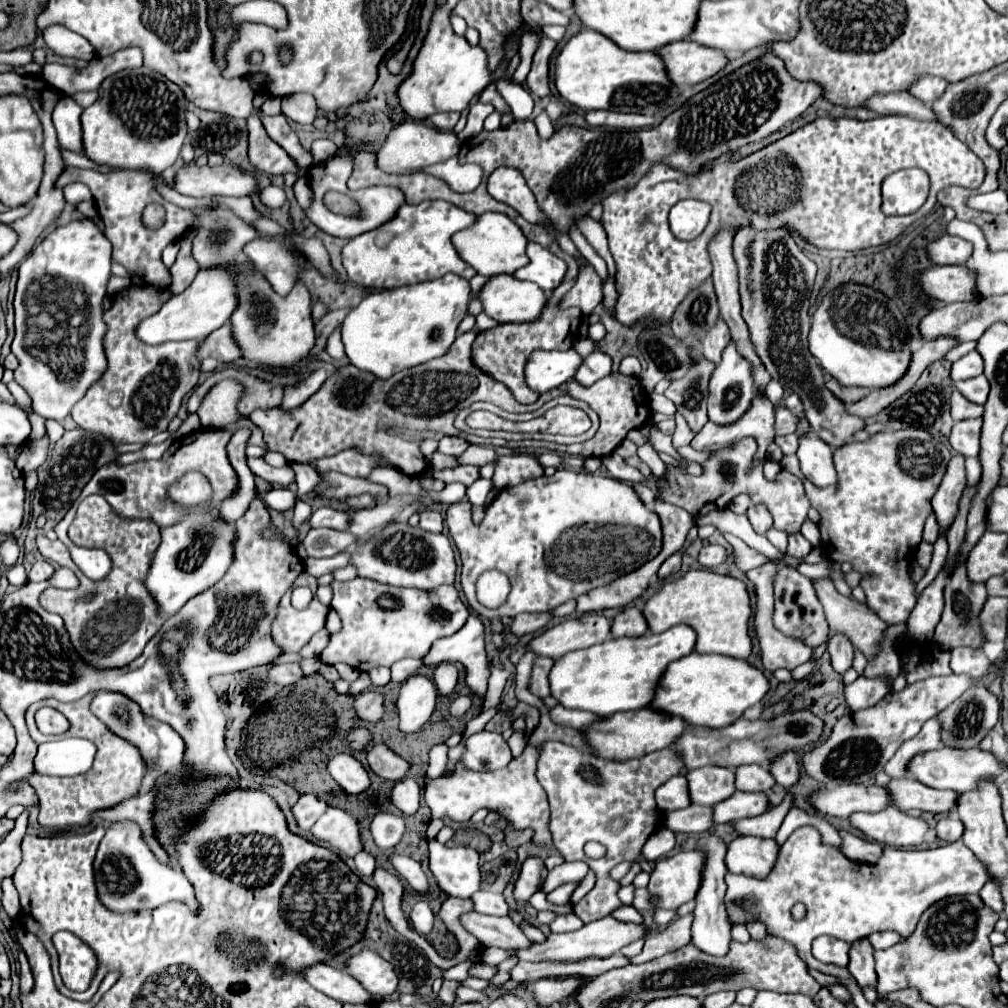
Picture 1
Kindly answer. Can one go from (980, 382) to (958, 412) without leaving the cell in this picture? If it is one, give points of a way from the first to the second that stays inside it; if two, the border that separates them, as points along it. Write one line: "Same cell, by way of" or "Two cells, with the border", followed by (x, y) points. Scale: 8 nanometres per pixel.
Two cells, with the border (954, 388), (957, 388), (961, 392), (961, 395), (963, 395), (965, 399), (971, 401), (971, 403), (976, 403), (977, 405), (984, 406)

